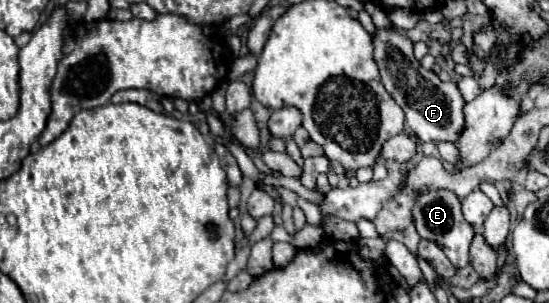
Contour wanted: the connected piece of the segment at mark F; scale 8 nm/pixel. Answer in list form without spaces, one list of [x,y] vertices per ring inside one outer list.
[[[377,28],[373,34],[373,56],[379,66],[381,82],[389,96],[403,108],[405,126],[421,142],[457,142],[463,132],[463,96],[453,82],[441,82],[431,70],[425,70],[413,56],[413,42],[395,28]]]

